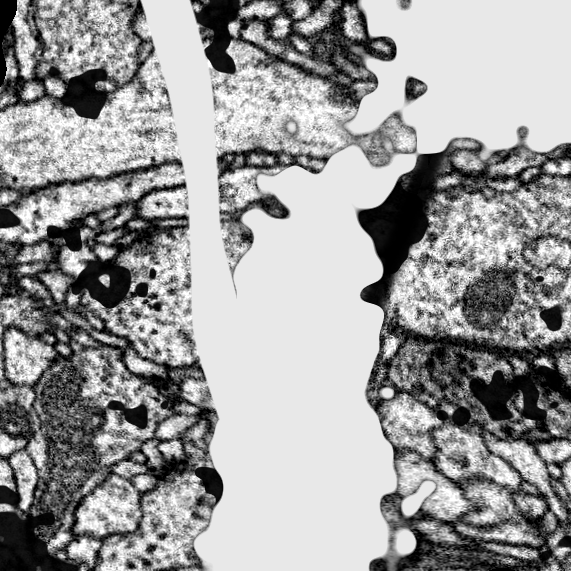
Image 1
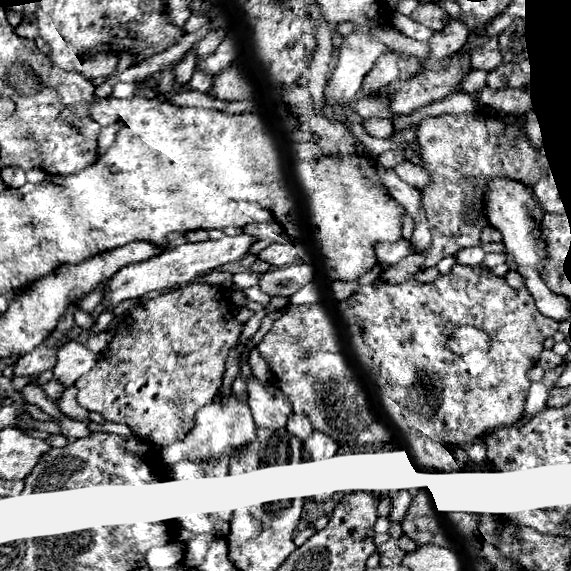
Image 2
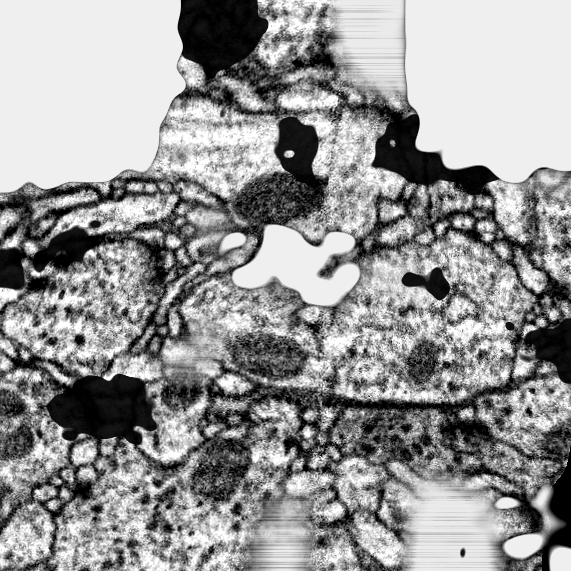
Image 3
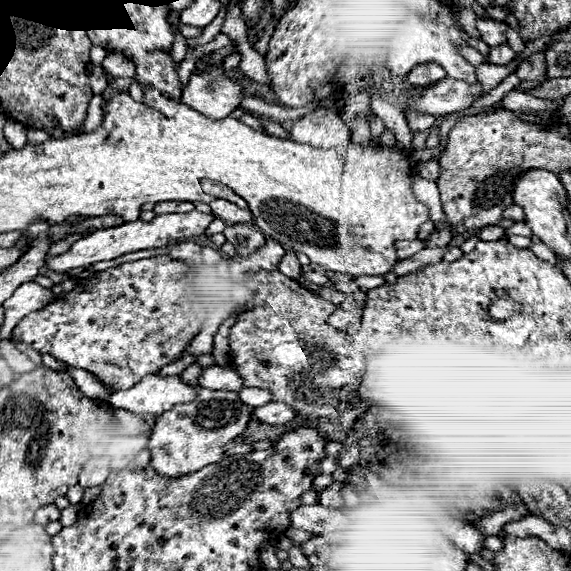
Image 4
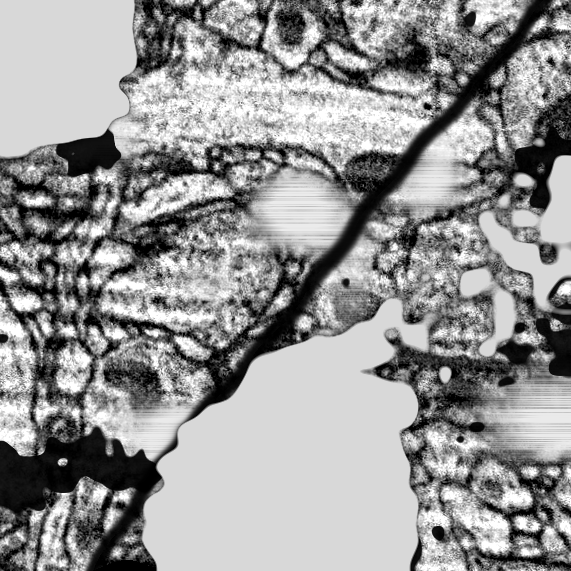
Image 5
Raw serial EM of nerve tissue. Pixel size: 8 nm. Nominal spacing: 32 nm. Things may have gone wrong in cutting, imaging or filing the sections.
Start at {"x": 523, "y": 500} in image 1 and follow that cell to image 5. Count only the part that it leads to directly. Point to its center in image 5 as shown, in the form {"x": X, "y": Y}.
{"x": 526, "y": 524}

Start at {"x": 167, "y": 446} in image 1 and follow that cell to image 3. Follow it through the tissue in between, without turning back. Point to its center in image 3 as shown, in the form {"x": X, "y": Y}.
{"x": 85, "y": 475}

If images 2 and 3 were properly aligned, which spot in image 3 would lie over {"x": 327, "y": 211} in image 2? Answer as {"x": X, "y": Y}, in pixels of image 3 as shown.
{"x": 337, "y": 166}

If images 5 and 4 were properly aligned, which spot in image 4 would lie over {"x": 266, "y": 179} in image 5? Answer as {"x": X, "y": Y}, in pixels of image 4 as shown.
{"x": 197, "y": 228}

